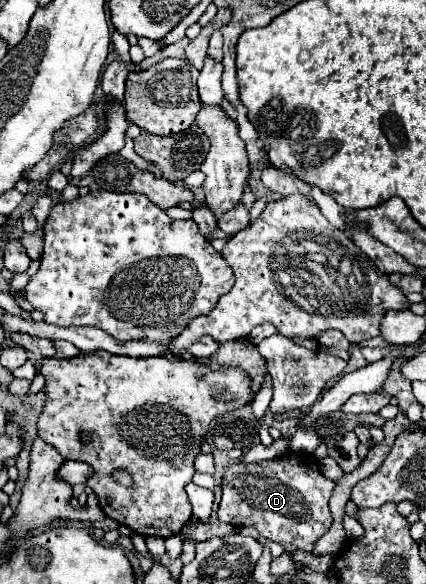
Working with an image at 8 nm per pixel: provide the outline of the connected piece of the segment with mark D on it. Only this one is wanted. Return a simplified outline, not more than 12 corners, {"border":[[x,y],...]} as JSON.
{"border":[[313,454],[235,462],[217,518],[287,554],[329,530]]}

